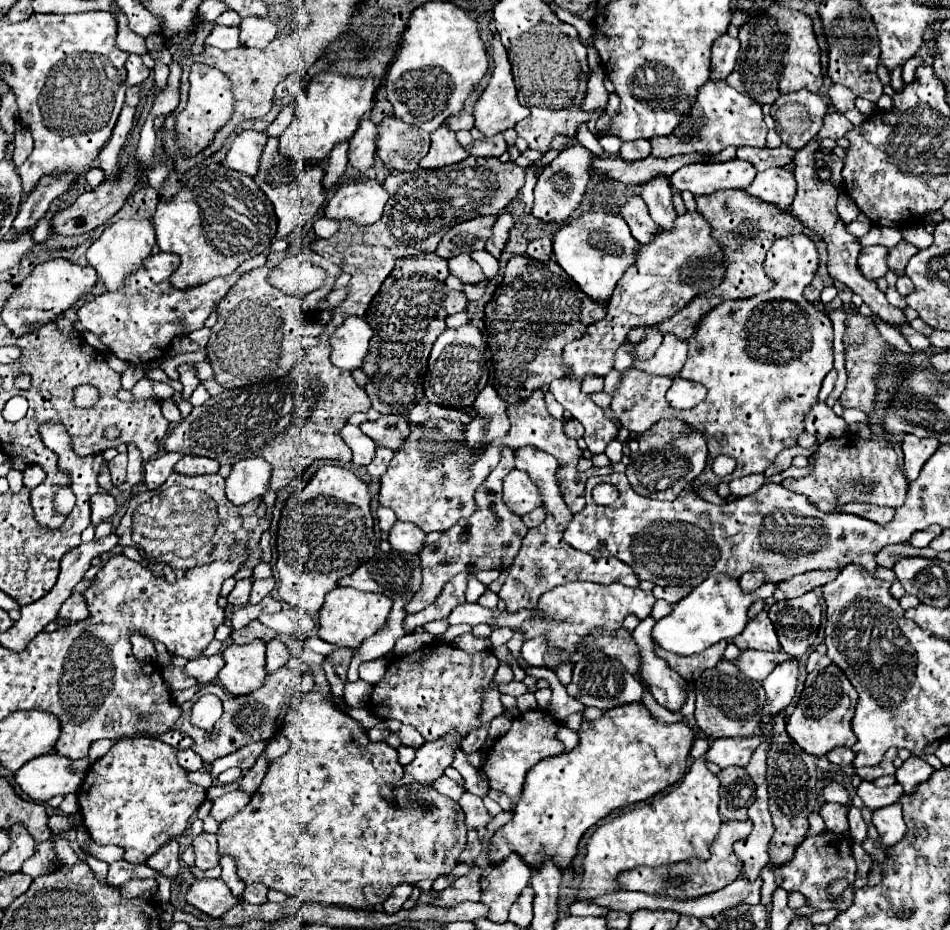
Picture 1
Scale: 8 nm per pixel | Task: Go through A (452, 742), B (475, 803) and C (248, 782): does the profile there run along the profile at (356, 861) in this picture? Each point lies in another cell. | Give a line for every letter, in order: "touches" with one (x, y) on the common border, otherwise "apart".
A: touches (408, 784)
B: touches (461, 816)
C: touches (263, 778)

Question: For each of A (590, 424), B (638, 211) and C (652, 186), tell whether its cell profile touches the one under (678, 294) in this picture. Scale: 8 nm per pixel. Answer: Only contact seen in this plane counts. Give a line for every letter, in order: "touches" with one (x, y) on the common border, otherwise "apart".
A: touches (575, 377)
B: touches (651, 239)
C: touches (674, 225)

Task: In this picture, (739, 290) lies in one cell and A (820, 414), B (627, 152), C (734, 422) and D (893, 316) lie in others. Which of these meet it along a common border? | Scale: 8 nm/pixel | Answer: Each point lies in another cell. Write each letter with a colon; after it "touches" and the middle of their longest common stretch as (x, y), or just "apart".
A: apart
B: apart
C: touches (752, 296)
D: touches (797, 218)

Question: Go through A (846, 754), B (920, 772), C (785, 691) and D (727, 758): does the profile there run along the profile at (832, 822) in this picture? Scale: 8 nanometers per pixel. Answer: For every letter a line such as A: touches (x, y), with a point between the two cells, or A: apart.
A: apart
B: apart
C: apart
D: apart

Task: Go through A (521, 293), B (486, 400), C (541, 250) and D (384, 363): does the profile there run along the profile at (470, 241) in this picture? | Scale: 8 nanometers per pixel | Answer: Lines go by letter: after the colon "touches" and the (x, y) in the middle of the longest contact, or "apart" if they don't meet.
A: apart
B: apart
C: apart
D: touches (440, 256)

